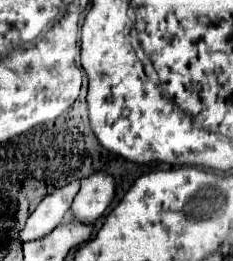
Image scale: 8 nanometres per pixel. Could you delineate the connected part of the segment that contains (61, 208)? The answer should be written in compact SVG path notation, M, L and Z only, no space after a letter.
M75 179L69 185L53 191L51 195L47 195L37 205L37 209L29 215L25 227L21 229L21 233L19 233L21 241L39 239L39 237L47 235L53 227L57 227L61 223L63 215L69 211L77 191L79 191L79 179Z

